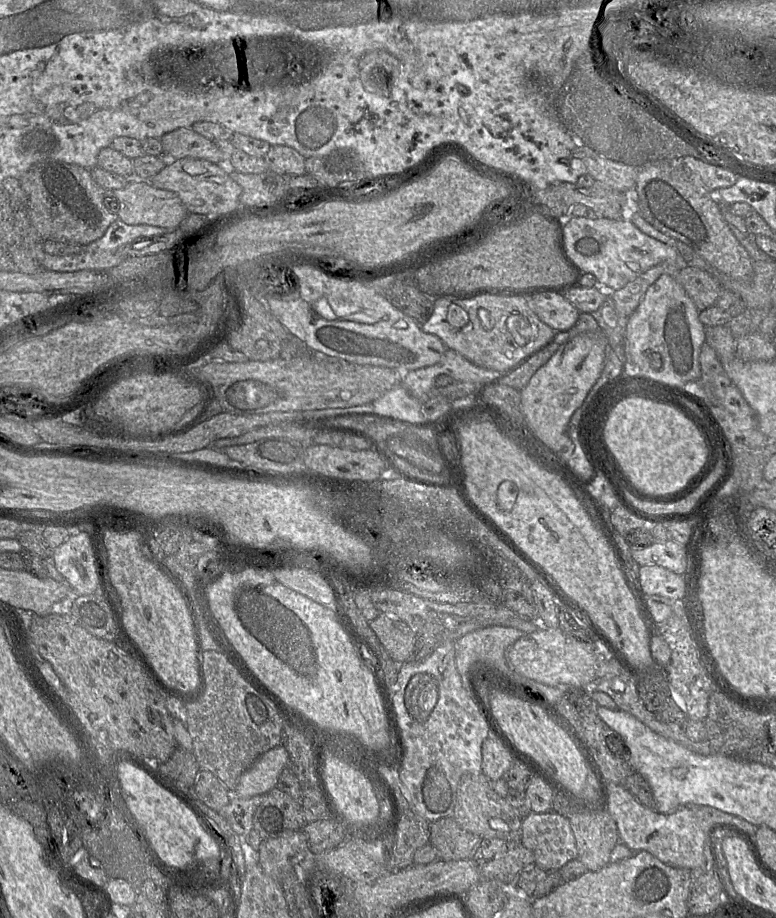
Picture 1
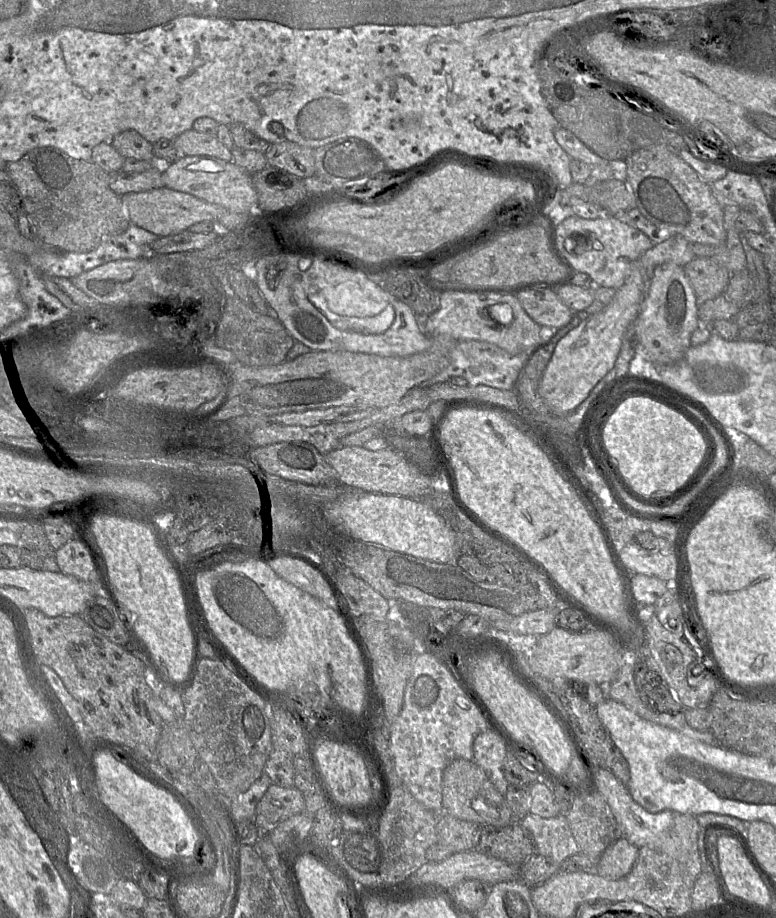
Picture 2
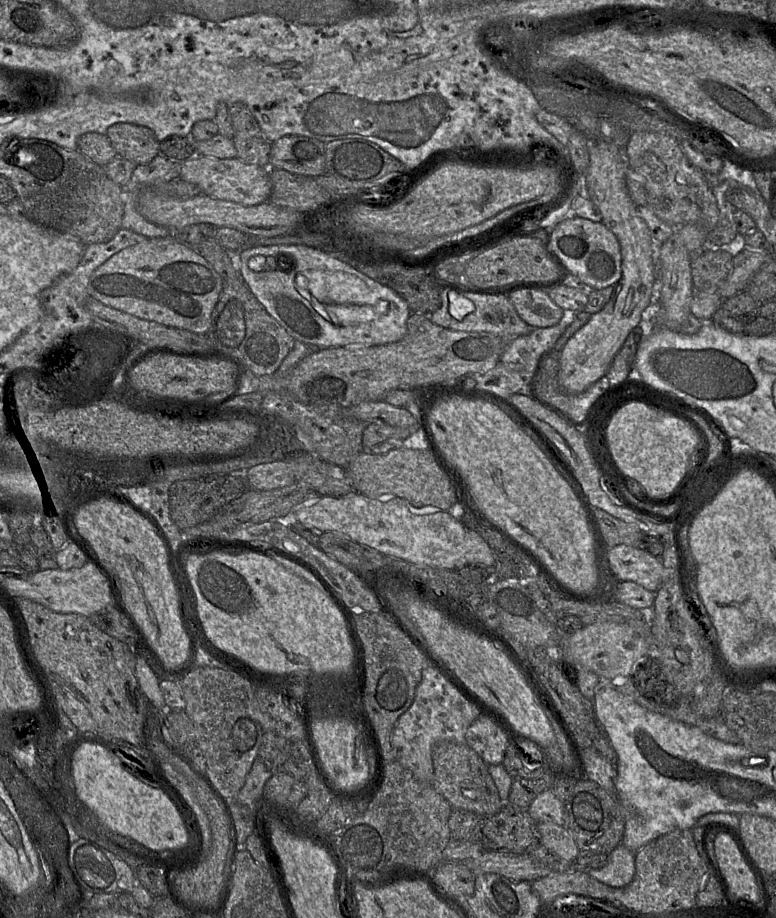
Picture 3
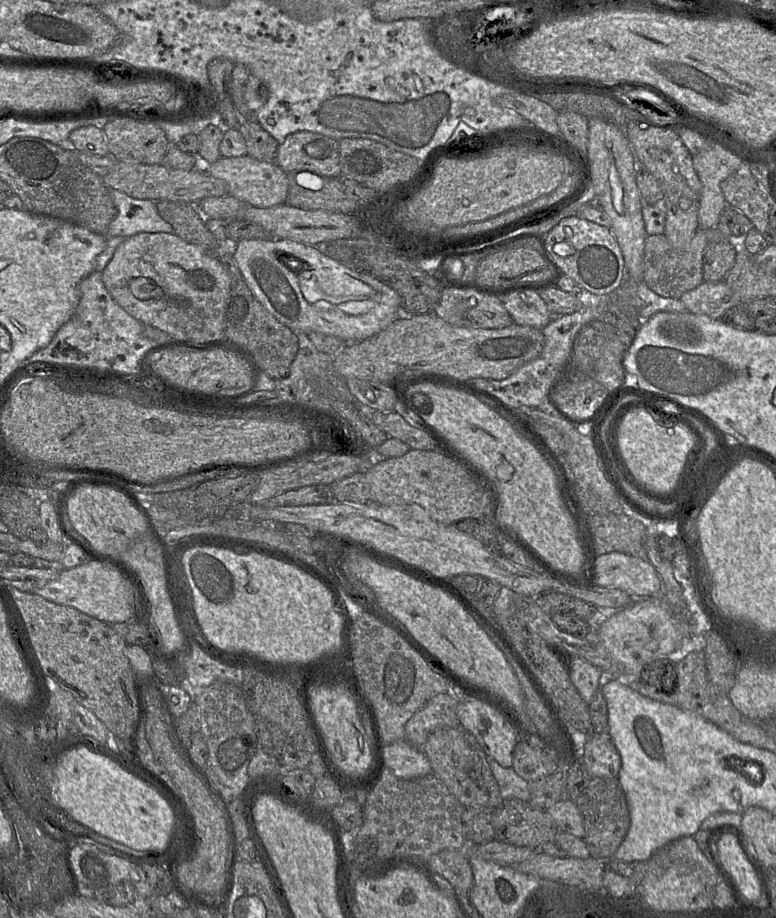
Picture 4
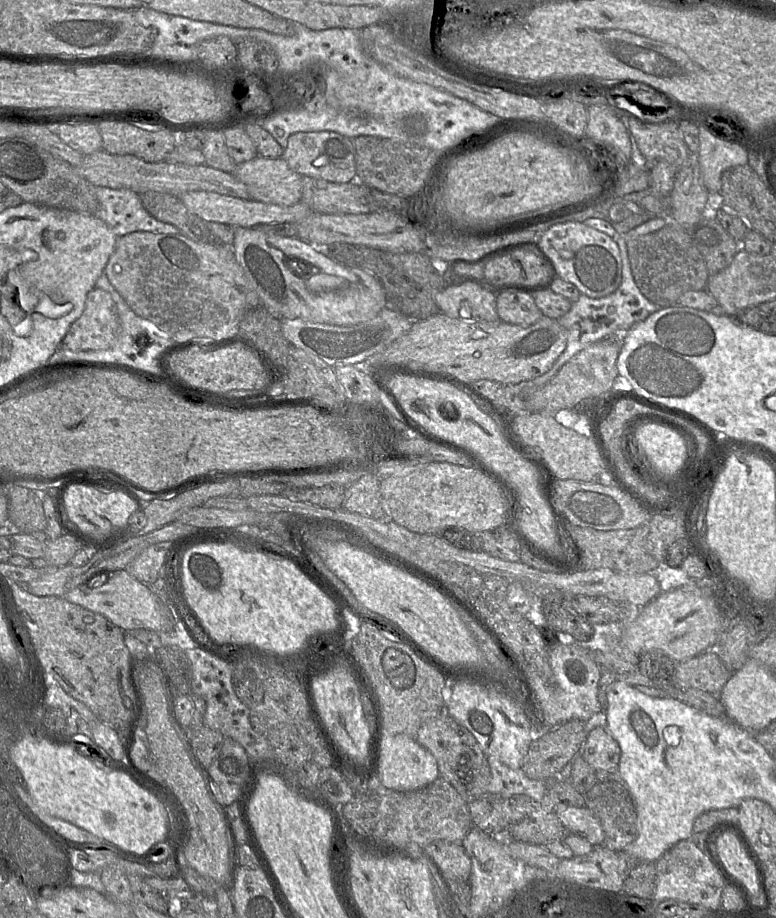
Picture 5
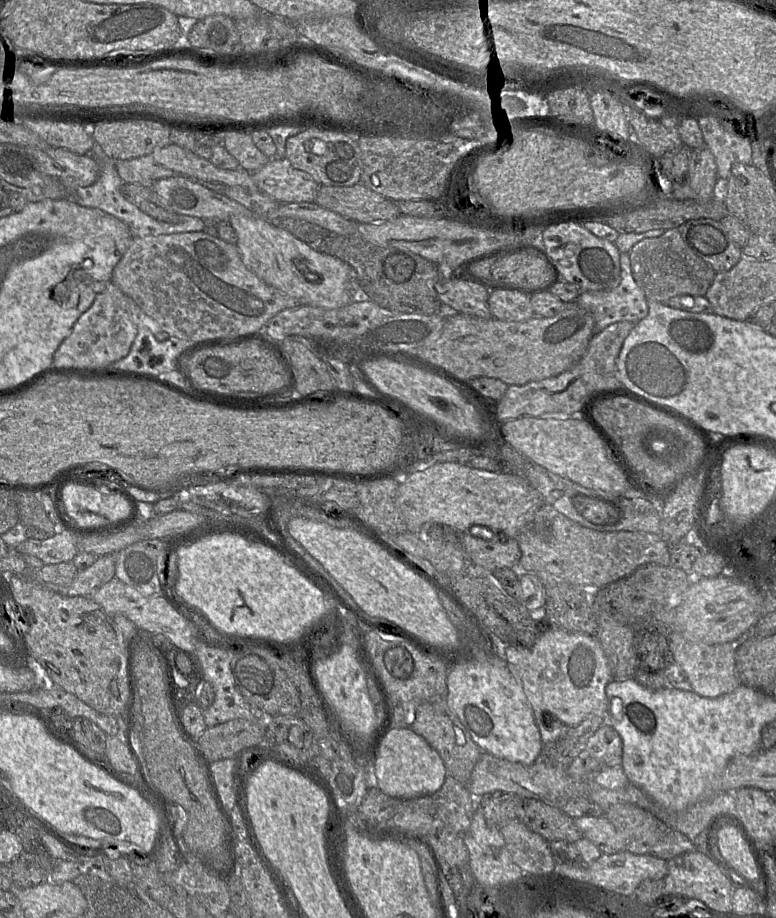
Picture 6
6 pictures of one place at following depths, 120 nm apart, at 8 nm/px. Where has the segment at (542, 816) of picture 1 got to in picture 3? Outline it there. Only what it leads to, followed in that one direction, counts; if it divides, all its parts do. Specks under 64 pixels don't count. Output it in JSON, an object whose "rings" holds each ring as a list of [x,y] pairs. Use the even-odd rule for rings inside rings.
{"rings":[[[537,822],[540,844],[561,858],[563,863],[571,863],[580,850],[567,829],[548,822]]]}

